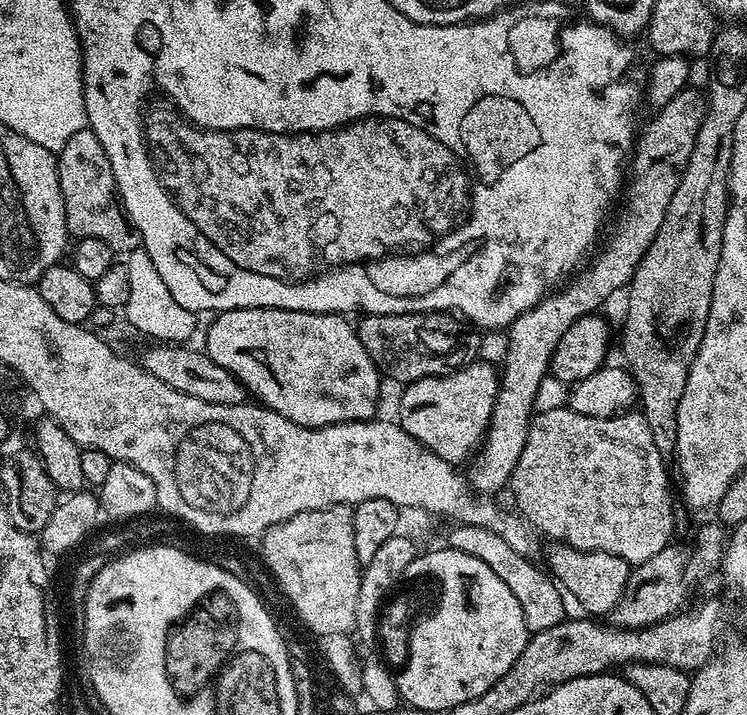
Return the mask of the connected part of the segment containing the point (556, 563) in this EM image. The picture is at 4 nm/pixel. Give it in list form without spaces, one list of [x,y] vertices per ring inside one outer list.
[[[559,542],[551,545],[548,552],[547,571],[562,585],[569,597],[573,596],[587,615],[592,618],[607,617],[618,604],[628,581],[630,566],[622,558],[605,552],[583,552]]]

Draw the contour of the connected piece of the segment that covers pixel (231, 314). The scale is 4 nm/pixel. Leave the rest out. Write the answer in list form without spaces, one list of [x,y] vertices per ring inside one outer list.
[[[232,308],[229,312],[219,313],[215,317],[216,320],[208,328],[208,337],[202,343],[203,351],[208,353],[210,358],[214,358],[214,362],[218,362],[218,366],[223,366],[225,370],[230,370],[230,374],[234,374],[234,378],[238,378],[238,382],[242,382],[245,389],[249,393],[252,392],[257,401],[263,407],[274,410],[278,414],[282,414],[282,418],[290,418],[290,422],[294,422],[298,426],[306,426],[307,428],[325,428],[331,424],[345,424],[346,422],[354,422],[355,420],[370,420],[377,415],[376,403],[380,400],[380,380],[382,381],[382,373],[376,367],[376,363],[370,358],[370,354],[366,354],[366,350],[362,346],[362,342],[358,338],[355,327],[350,323],[347,324],[343,315],[327,312],[326,314],[318,314],[317,312],[299,312],[298,310],[278,310],[277,308]]]

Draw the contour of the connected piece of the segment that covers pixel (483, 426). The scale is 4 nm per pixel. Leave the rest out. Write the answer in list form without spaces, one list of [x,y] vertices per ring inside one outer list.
[[[469,362],[463,368],[447,372],[444,376],[416,380],[401,391],[404,393],[400,396],[398,423],[406,430],[406,434],[410,434],[419,444],[438,454],[438,458],[442,458],[447,464],[463,465],[479,449],[484,433],[488,431],[490,414],[494,410],[498,389],[500,389],[500,382],[497,369],[483,362]]]

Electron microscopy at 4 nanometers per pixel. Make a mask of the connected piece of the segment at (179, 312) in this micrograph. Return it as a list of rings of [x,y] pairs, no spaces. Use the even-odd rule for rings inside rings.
[[[142,246],[127,253],[123,261],[130,277],[130,302],[122,310],[123,315],[128,315],[128,320],[150,340],[166,344],[183,345],[196,332],[197,313],[186,310],[186,306],[178,306],[174,302],[174,294],[166,282],[162,282],[162,274],[158,274],[158,266],[154,266],[150,254]]]

